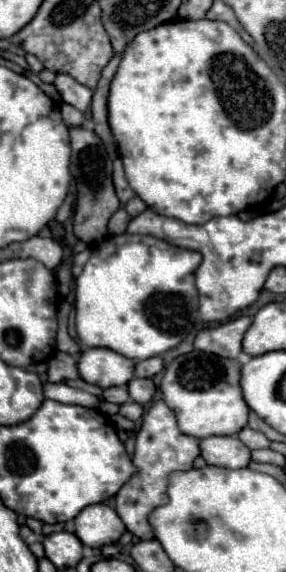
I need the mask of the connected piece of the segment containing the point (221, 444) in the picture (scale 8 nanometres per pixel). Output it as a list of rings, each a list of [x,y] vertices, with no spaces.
[[[208,436],[200,440],[200,454],[212,466],[222,468],[246,468],[250,462],[250,450],[238,436]]]

